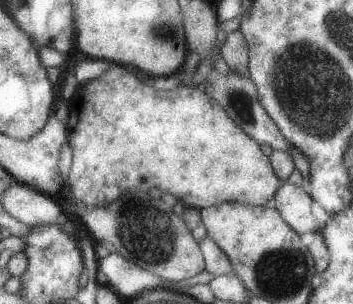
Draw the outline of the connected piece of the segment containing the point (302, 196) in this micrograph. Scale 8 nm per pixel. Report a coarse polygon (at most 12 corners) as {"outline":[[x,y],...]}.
{"outline":[[288,181],[271,205],[300,236],[322,232],[330,215]]}

